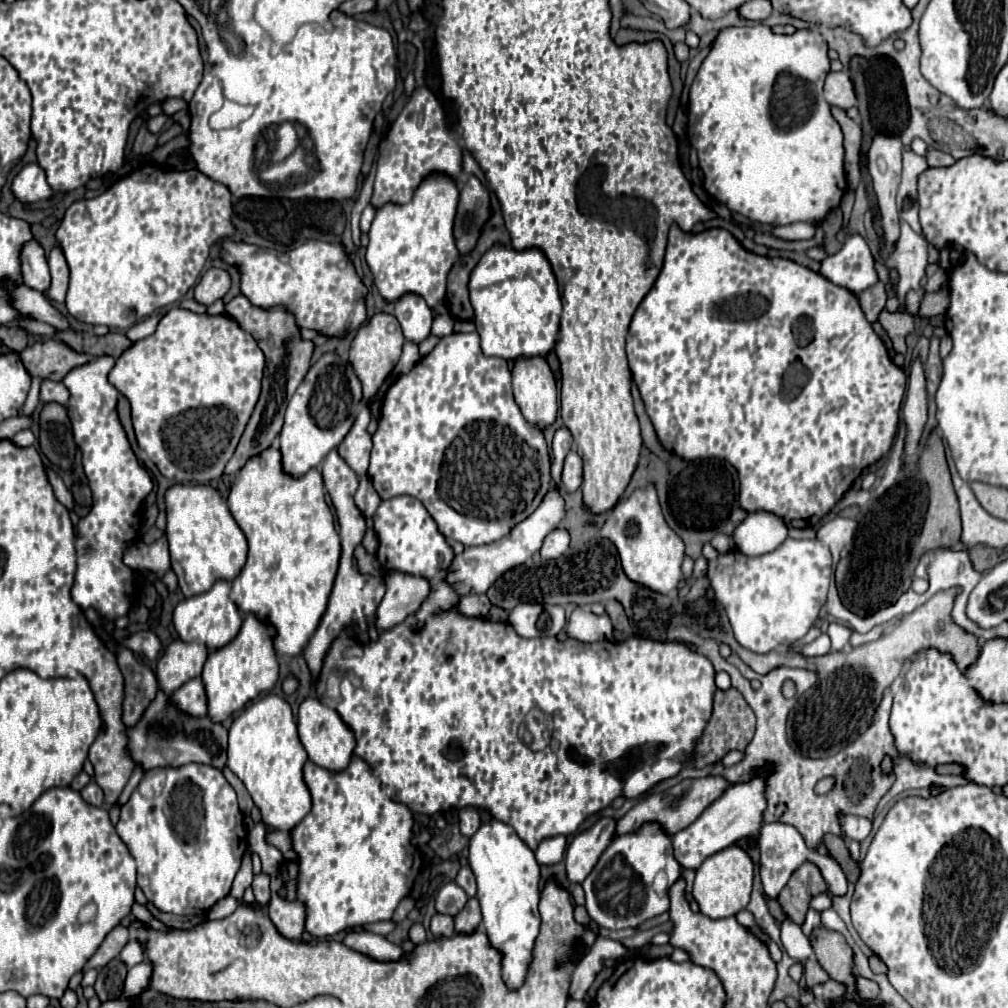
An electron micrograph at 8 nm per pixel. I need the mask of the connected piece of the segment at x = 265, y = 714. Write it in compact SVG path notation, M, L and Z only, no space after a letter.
M265 695L251 703L231 725L229 729L229 761L227 767L245 783L253 803L259 807L263 823L279 831L291 831L309 811L311 811L311 793L303 781L303 765L307 761L307 751L299 741L297 723L289 703L279 695Z

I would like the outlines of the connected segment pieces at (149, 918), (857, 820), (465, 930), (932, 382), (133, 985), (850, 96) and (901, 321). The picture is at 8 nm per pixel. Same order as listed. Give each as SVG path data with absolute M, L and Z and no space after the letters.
M137 901L133 903L131 915L133 915L133 917L137 917L137 919L141 919L141 921L145 921L145 923L147 923L149 927L153 927L153 929L167 929L161 921L157 921L157 919L151 915L151 911L149 911L145 905L139 905Z
M847 815L841 819L841 825L843 825L845 835L855 841L863 841L871 833L871 819L867 819L867 817Z
M469 899L465 909L455 917L455 933L459 935L471 935L481 927L481 913L479 913L479 901Z
M933 335L931 337L931 347L929 347L929 355L927 355L927 391L935 393L937 385L941 381L941 357L939 357L939 339Z
M149 961L135 965L127 973L127 989L131 989L131 993L135 993L135 989L143 989L143 985L149 987L149 977L151 977L151 963Z
M845 71L827 75L823 97L829 105L835 105L839 109L849 109L857 103L855 93L853 93L853 83Z
M883 309L881 315L879 315L879 323L883 325L883 329L887 331L889 339L893 341L895 351L897 353L905 353L907 351L905 337L907 337L907 333L913 331L911 317L907 317L907 311L903 311L903 313L887 313Z

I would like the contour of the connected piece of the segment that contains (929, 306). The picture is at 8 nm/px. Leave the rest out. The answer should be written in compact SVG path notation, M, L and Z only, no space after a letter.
M941 289L937 293L927 293L923 297L923 305L919 309L919 317L933 317L947 311L949 305L949 293L947 289Z

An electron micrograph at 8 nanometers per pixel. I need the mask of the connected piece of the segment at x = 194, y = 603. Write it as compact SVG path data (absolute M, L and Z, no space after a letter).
M217 581L207 593L183 599L173 611L173 625L179 633L179 639L185 643L203 643L209 651L221 649L229 641L233 641L243 625L241 613L237 605L229 597L231 585L227 581Z

